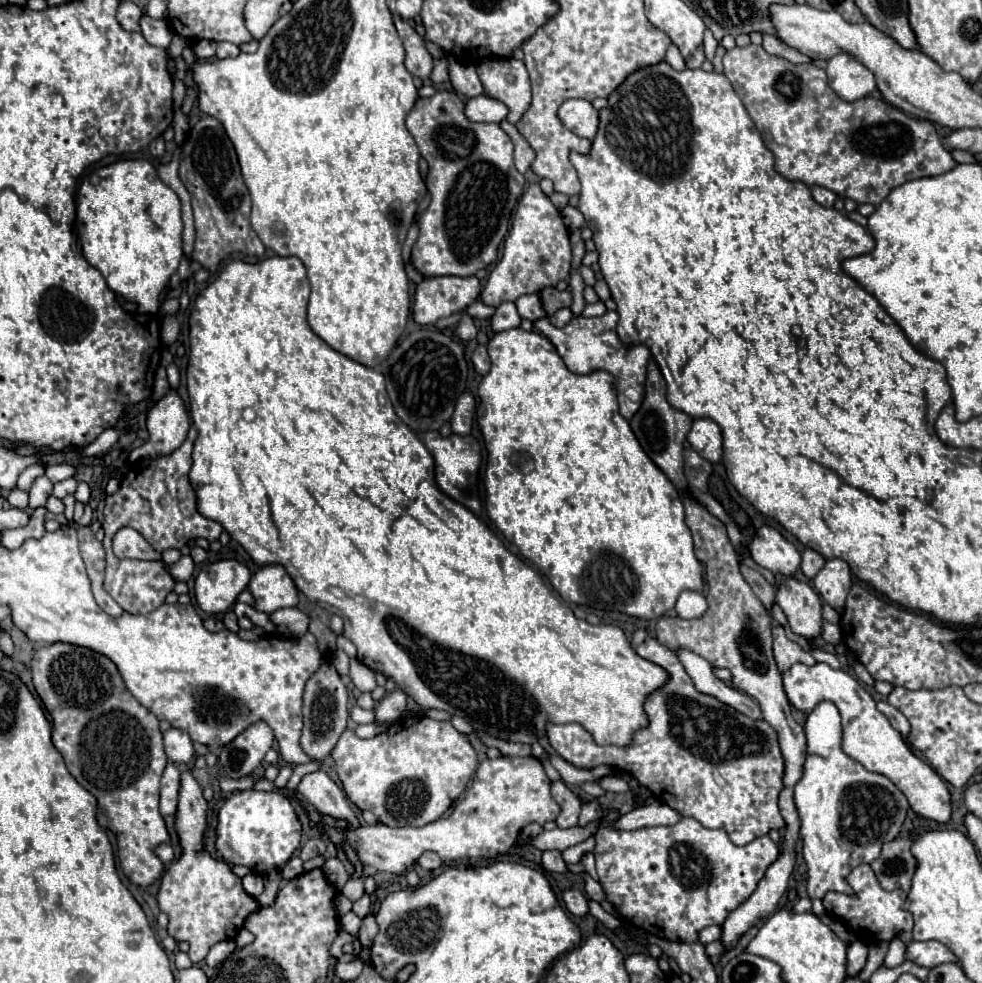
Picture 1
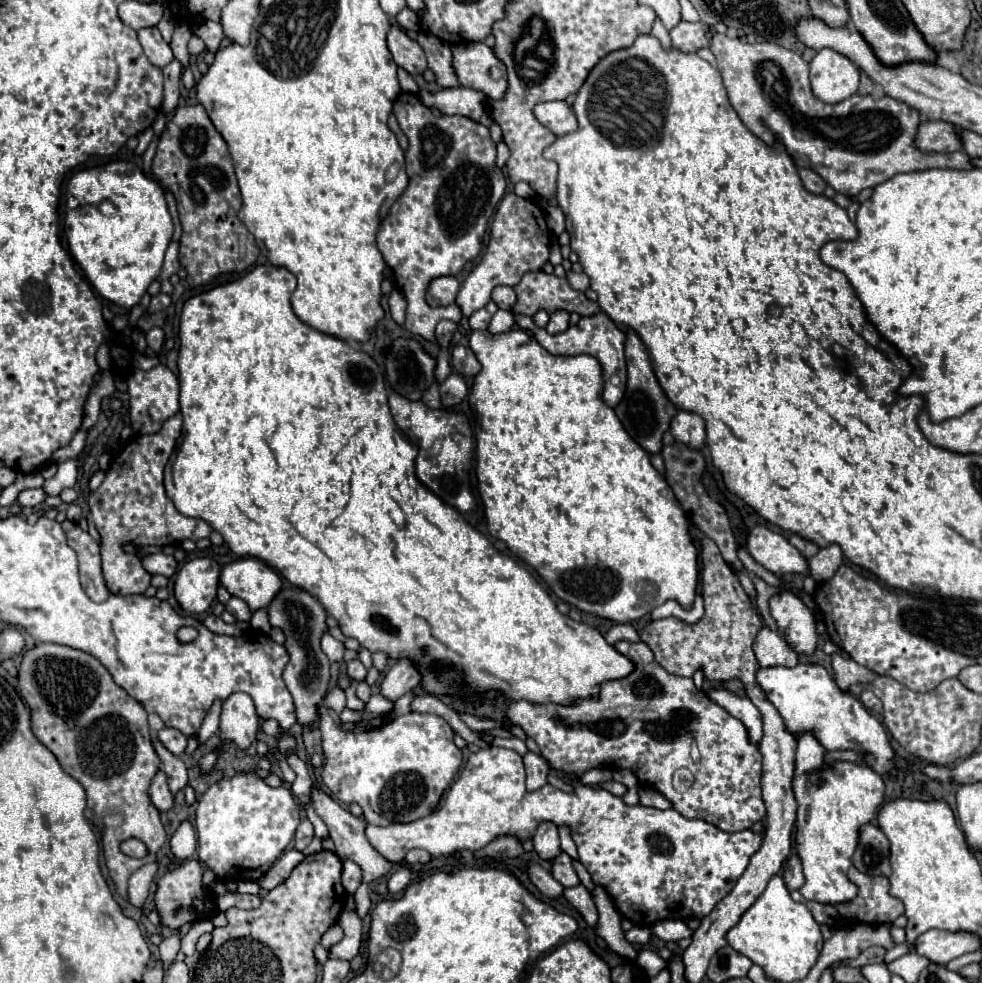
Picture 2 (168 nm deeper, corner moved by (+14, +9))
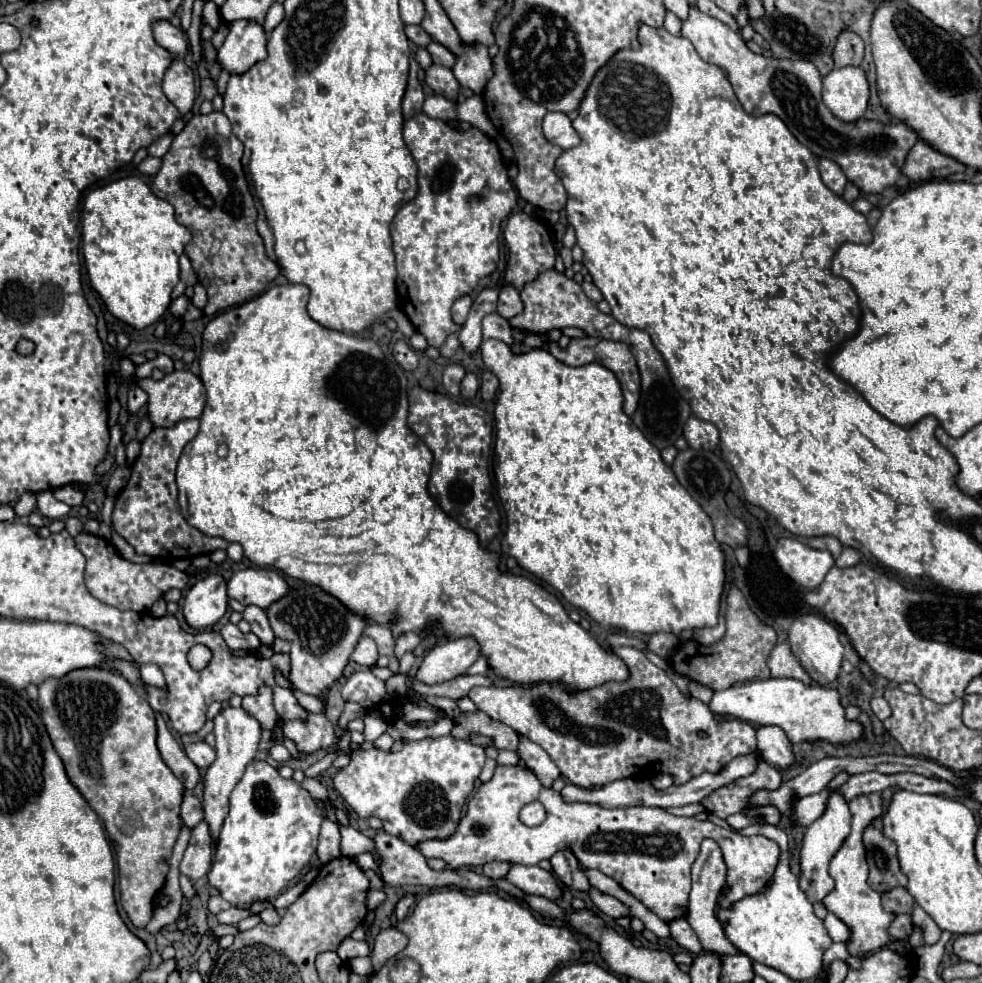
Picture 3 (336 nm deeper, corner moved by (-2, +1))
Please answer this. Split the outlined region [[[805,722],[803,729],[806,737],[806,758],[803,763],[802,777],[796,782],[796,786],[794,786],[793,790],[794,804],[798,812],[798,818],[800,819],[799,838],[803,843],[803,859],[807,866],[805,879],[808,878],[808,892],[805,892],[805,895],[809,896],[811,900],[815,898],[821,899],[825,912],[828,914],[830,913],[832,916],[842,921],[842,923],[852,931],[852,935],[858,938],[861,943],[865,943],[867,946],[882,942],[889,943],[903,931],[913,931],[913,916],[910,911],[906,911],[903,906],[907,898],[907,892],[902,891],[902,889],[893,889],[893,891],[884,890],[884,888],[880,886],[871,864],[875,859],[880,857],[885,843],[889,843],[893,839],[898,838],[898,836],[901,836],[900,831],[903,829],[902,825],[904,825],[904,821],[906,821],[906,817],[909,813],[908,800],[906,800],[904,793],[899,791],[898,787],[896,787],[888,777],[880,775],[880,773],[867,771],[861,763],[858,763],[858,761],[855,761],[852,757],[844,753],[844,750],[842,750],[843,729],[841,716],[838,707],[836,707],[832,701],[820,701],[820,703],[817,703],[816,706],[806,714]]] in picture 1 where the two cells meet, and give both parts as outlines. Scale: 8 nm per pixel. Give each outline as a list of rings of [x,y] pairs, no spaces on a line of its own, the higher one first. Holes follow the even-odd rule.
[[[820,701],[806,714],[803,729],[806,737],[806,758],[802,777],[796,782],[793,799],[800,819],[799,838],[803,843],[803,859],[807,866],[808,892],[811,900],[821,899],[829,891],[853,894],[845,881],[852,869],[861,864],[872,864],[880,857],[885,843],[901,836],[904,821],[909,813],[906,796],[880,773],[872,773],[842,750],[843,729],[838,707],[832,701]]]
[[[861,864],[845,876],[845,881],[853,889],[853,894],[829,891],[822,898],[825,912],[842,921],[852,935],[867,946],[889,943],[903,931],[913,931],[913,916],[904,909],[907,892],[902,889],[886,891],[880,886],[871,864]]]

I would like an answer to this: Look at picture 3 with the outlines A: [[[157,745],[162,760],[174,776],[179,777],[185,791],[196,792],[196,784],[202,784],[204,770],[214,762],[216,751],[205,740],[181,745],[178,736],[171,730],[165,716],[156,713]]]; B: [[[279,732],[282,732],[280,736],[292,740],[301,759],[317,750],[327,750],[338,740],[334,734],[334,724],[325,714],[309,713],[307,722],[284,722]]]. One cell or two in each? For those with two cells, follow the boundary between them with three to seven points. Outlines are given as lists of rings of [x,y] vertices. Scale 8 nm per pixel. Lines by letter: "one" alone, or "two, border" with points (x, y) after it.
A: two, border (183, 746), (184, 753), (202, 771)
B: one

